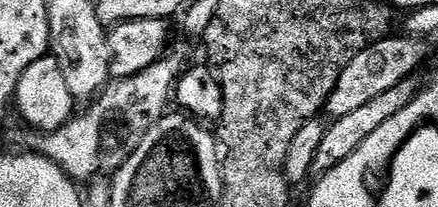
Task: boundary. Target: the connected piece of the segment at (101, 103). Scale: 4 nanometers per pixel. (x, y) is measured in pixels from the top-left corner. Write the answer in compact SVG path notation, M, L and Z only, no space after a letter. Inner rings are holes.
M171 49L162 55L161 60L152 64L131 78L114 80L106 89L85 107L83 112L75 113L68 124L56 132L43 133L36 146L37 153L55 162L75 183L89 183L99 176L113 175L140 148L140 140L162 118L166 117L168 107L176 94L178 79L187 69L186 54L182 50Z

